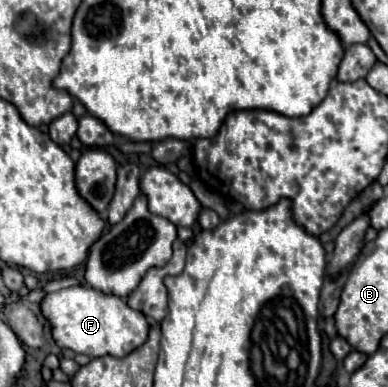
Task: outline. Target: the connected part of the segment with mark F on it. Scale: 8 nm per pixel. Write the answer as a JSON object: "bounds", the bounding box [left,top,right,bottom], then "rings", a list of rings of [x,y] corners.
{"bounds":[41,284,149,358],"rings":[[[85,284],[45,294],[41,300],[41,314],[49,322],[51,336],[59,348],[69,348],[91,358],[107,354],[127,356],[131,350],[139,348],[149,334],[149,322],[139,310],[129,308],[127,302],[117,296],[101,294]]]}

